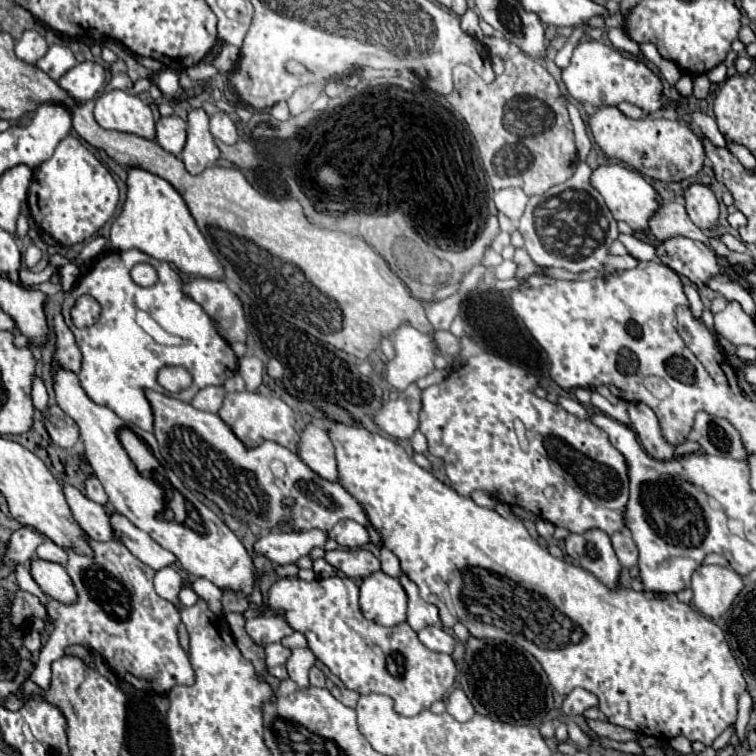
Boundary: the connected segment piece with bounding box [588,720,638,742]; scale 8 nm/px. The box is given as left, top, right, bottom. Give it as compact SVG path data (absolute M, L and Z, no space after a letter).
M588 720L588 726L590 726L590 730L594 734L608 736L612 740L626 742L626 740L636 740L638 738L636 732L630 732L630 730L622 728L622 726L616 726L616 724L610 724L610 722L602 722L602 720Z

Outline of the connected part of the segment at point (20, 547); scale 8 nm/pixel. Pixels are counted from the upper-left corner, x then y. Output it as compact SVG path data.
M22 526L22 528L18 528L18 530L12 534L12 538L10 538L10 548L8 548L4 560L12 560L14 564L16 564L16 562L26 564L26 562L30 562L30 560L34 558L36 548L38 548L44 540L48 540L48 538L46 538L44 534L40 534L38 530L28 528L28 526Z

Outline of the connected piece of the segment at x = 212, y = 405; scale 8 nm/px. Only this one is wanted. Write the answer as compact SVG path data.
M208 386L194 396L192 406L204 412L218 412L222 406L222 400L224 400L224 390L220 386Z

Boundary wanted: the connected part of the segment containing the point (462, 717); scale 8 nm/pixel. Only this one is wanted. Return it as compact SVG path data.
M456 688L448 698L446 698L446 712L458 720L458 722L468 722L476 712L474 712L474 706L470 704L470 700L466 698L466 694Z

